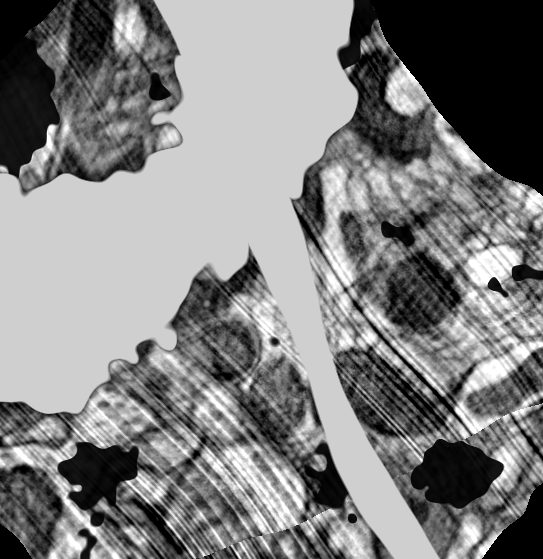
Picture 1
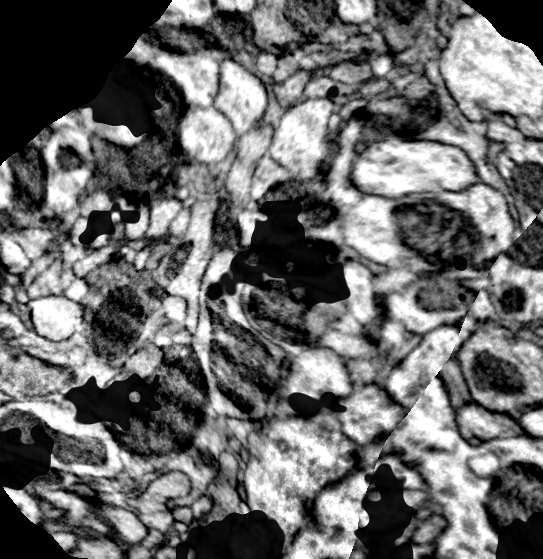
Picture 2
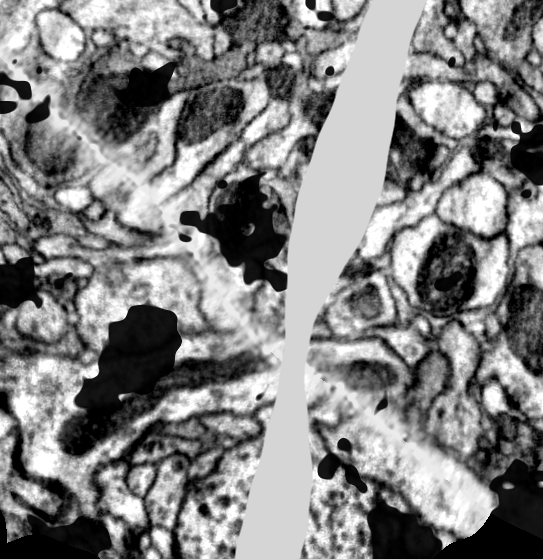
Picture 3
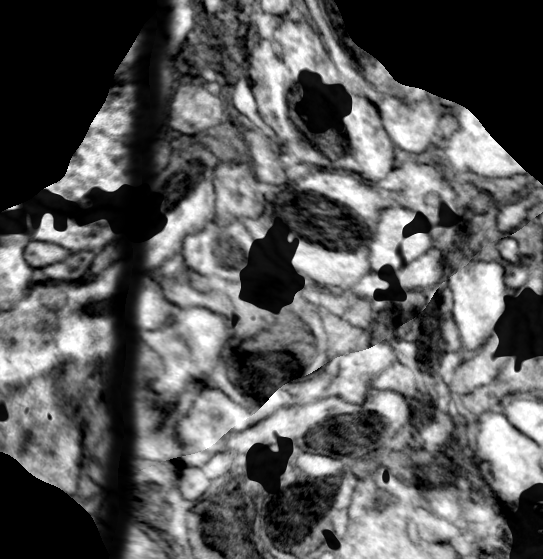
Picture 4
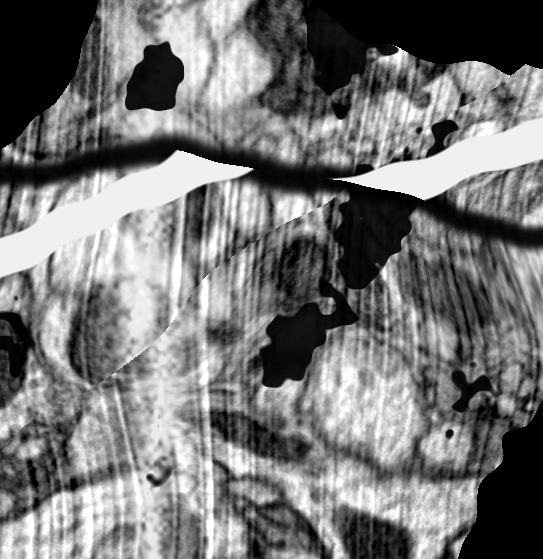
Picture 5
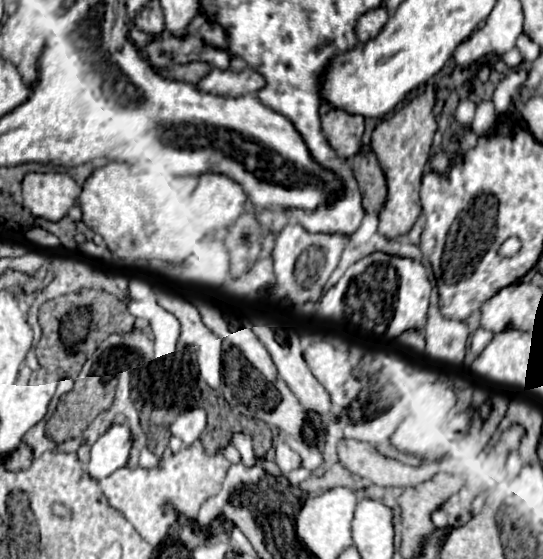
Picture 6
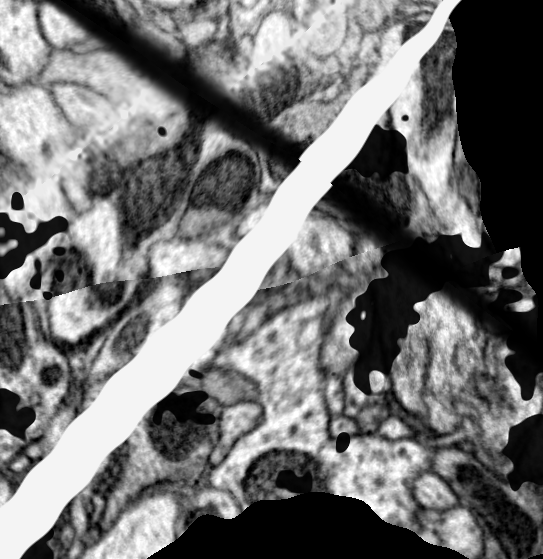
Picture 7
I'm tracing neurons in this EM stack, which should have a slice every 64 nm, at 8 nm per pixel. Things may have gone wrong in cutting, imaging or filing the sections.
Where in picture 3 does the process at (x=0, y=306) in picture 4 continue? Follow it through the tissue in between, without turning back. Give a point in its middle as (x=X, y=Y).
(x=113, y=497)

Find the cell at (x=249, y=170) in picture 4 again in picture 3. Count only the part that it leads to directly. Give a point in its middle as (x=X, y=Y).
(x=412, y=340)

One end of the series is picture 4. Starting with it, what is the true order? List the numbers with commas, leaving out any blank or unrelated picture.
4, 3, 6, 5, 2, 1, 7

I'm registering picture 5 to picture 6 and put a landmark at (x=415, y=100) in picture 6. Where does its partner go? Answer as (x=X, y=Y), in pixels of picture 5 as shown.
(x=85, y=471)

